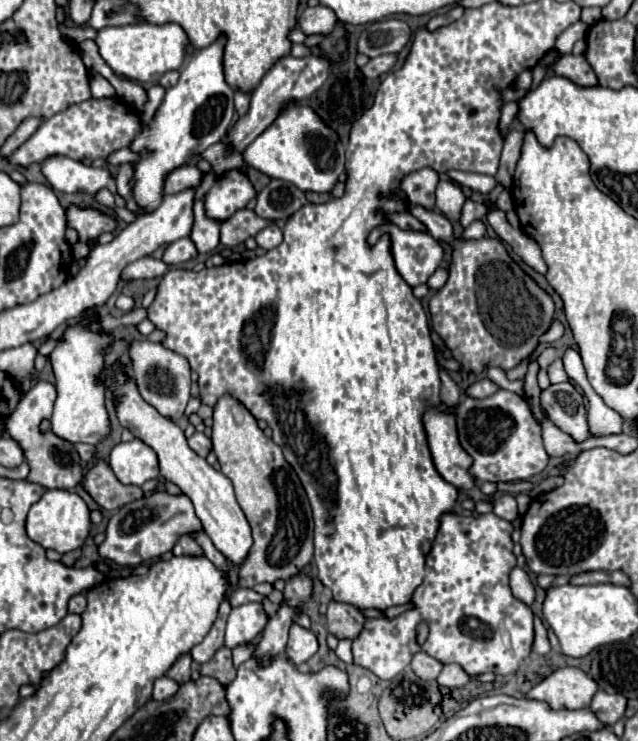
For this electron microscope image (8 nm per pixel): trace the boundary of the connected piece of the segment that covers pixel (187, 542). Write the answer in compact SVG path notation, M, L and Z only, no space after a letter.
M182 534L176 542L176 546L172 548L172 554L180 556L180 554L202 554L202 548L196 544L196 540L192 540L192 536L188 534Z

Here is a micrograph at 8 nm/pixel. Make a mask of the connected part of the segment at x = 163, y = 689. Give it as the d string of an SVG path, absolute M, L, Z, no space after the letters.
M162 676L162 678L158 678L158 680L154 682L152 698L154 698L154 700L158 700L158 702L162 702L162 700L172 698L176 692L178 692L178 684L176 684L172 678Z

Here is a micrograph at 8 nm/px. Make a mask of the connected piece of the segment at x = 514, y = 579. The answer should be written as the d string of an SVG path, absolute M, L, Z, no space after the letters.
M518 566L512 568L512 572L510 572L510 588L512 588L512 594L518 600L522 600L526 604L532 604L532 600L534 600L534 586L530 582L530 576Z

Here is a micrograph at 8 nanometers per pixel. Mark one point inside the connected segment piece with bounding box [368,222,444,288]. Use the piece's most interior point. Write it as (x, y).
(416, 254)

